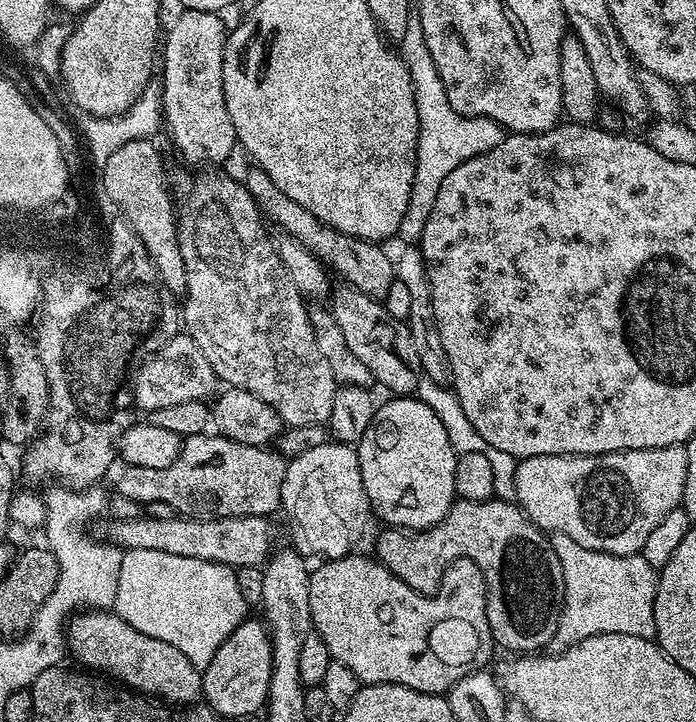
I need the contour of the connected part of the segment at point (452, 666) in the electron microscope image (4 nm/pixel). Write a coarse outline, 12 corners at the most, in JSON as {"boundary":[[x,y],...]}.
{"boundary":[[458,558],[421,596],[379,559],[308,577],[310,618],[361,685],[444,694],[492,656]]}

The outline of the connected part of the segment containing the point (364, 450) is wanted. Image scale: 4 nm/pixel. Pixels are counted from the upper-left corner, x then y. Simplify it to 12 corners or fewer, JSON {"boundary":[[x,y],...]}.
{"boundary":[[408,394],[355,445],[371,511],[433,528],[457,499],[458,453]]}

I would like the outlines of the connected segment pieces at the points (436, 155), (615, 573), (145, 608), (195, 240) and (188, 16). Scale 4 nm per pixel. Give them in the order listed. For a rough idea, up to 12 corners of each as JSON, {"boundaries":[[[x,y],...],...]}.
{"boundaries":[[[419,19],[398,51],[420,127],[398,236],[419,241],[442,178],[506,132],[450,106]],[[555,534],[563,650],[653,639],[657,569]],[[130,548],[114,612],[198,669],[246,619],[225,564]],[[239,179],[178,200],[182,324],[285,426],[338,387]],[[184,10],[162,40],[163,123],[186,163],[238,144],[228,32]]]}

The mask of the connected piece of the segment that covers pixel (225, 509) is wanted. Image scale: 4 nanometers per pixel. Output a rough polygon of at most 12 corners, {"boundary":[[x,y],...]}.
{"boundary":[[219,434],[186,436],[162,470],[114,488],[202,520],[271,517],[285,457]]}

